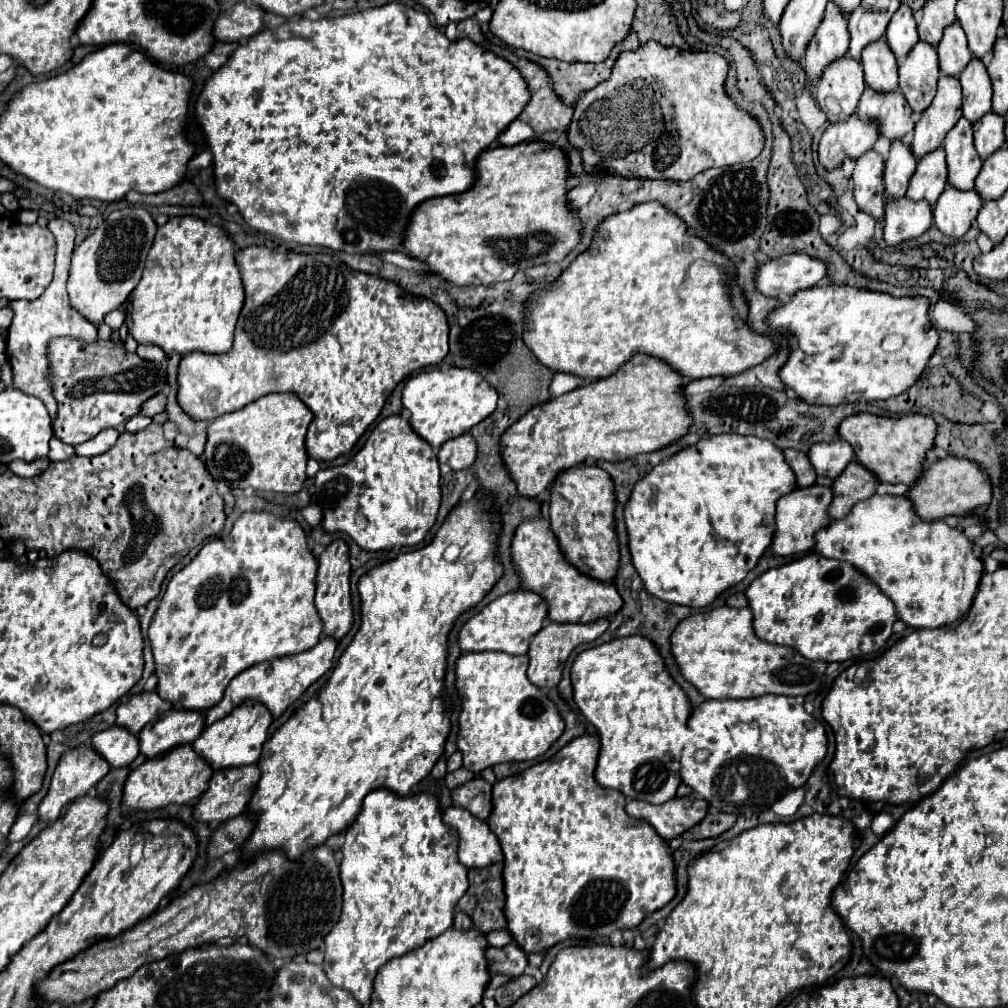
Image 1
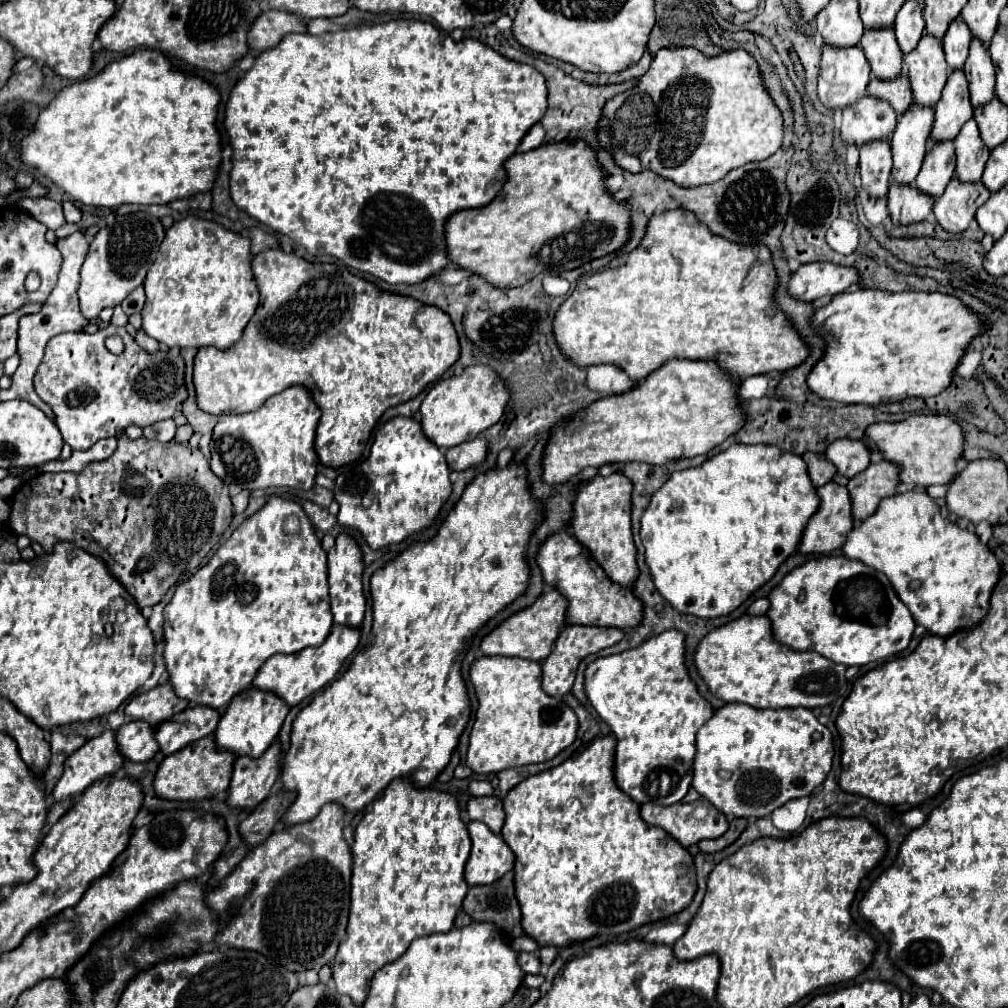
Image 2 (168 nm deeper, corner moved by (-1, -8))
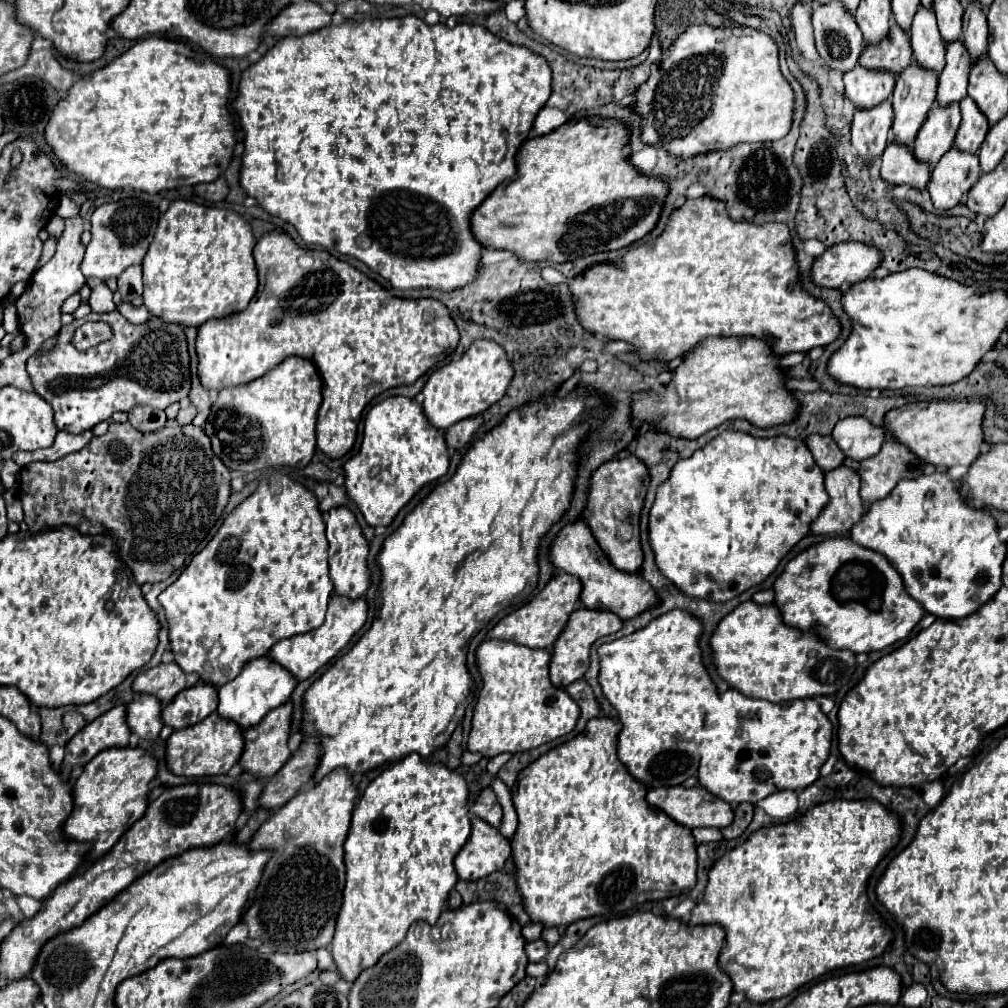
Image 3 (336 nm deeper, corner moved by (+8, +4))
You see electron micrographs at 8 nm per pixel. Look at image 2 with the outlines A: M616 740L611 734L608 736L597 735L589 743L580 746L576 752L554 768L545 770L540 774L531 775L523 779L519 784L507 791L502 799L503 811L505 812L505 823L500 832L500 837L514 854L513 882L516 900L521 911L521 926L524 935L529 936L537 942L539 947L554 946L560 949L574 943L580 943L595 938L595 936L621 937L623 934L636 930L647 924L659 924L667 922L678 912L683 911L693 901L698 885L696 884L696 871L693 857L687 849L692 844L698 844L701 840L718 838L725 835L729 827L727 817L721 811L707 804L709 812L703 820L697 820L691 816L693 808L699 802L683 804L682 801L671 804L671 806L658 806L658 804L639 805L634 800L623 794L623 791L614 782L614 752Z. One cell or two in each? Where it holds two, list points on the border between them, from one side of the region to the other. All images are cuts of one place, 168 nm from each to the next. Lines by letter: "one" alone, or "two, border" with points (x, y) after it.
A: two, border (640, 805), (639, 814), (645, 822), (663, 828), (686, 849)

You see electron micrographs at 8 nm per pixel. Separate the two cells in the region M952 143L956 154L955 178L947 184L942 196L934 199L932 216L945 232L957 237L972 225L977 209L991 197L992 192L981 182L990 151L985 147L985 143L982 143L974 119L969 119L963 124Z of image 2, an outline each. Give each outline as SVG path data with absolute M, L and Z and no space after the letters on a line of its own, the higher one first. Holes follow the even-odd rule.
M969 119L952 140L956 154L955 179L959 182L981 182L990 151L981 141L974 119Z
M952 179L942 196L934 199L932 216L941 228L954 236L961 236L973 222L977 209L991 197L982 182L967 183Z

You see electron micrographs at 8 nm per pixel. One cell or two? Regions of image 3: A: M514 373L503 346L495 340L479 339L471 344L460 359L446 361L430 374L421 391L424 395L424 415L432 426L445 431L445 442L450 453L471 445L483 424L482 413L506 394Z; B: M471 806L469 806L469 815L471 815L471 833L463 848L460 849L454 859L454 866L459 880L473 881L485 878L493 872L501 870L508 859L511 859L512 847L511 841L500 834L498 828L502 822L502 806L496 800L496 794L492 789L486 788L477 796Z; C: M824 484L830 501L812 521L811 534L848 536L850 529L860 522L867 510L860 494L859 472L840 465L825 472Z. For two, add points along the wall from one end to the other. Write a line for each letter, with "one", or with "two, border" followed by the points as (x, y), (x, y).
A: two, border (481, 415), (471, 415), (460, 419), (444, 430)
B: two, border (471, 817), (479, 817), (497, 828)
C: one

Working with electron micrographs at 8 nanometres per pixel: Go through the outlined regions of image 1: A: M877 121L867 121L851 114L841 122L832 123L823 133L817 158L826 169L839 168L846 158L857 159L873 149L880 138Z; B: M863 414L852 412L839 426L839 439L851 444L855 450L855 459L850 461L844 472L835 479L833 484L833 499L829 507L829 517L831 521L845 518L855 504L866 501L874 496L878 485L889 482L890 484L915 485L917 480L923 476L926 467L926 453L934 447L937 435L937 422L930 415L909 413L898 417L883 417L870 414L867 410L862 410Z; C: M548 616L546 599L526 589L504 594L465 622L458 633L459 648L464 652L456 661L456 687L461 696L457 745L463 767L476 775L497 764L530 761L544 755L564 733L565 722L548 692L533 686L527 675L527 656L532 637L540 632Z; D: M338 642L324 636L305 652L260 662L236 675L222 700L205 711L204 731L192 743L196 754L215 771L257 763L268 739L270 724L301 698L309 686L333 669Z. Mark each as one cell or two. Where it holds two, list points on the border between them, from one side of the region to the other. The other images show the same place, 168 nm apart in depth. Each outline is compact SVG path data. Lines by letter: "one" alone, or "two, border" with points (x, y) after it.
A: one
B: two, border (855, 459), (874, 472), (880, 483)
C: two, border (464, 652), (470, 650), (499, 650), (512, 654), (526, 654)
D: two, border (274, 717), (262, 703), (248, 699), (236, 705), (220, 719), (205, 726)

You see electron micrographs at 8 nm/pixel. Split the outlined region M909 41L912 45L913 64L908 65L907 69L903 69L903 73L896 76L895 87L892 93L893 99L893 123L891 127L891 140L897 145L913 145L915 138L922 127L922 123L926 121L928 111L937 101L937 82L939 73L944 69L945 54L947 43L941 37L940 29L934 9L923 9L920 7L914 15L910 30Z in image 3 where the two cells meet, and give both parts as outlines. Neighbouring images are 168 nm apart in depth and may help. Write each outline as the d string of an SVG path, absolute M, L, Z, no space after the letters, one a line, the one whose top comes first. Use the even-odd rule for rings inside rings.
M918 9L909 30L909 41L916 65L930 72L941 73L947 43L941 37L934 9Z
M908 65L903 73L896 76L893 99L893 123L891 127L891 140L897 145L913 145L915 138L926 121L928 111L937 101L937 82L939 73L921 69L920 65Z

